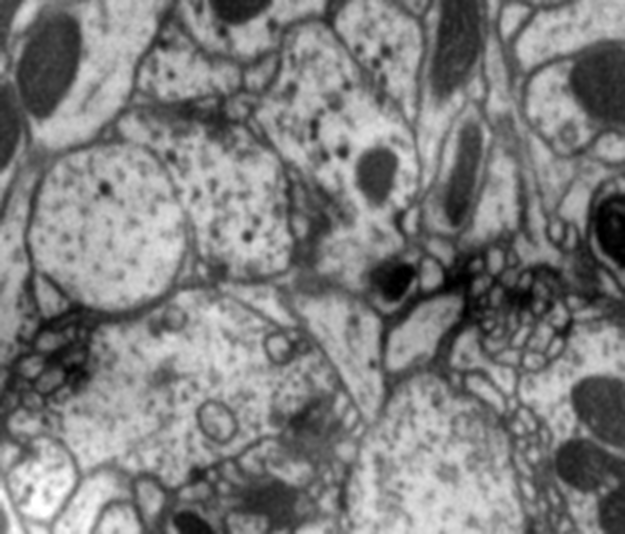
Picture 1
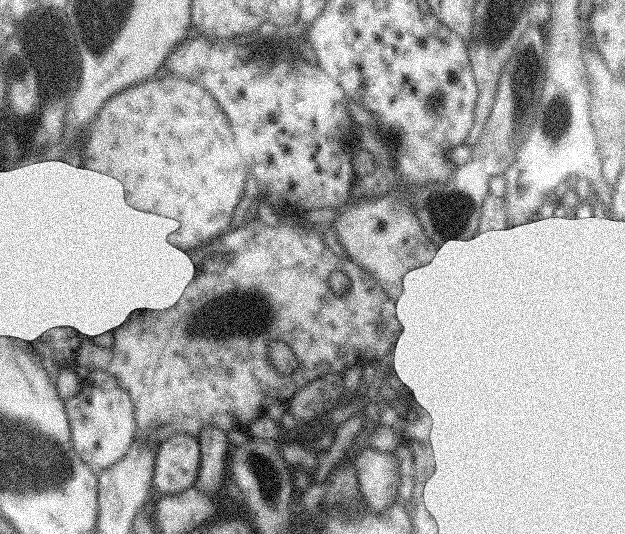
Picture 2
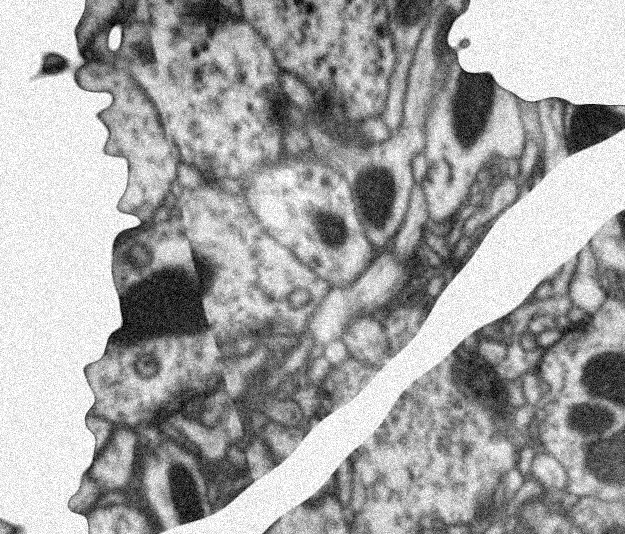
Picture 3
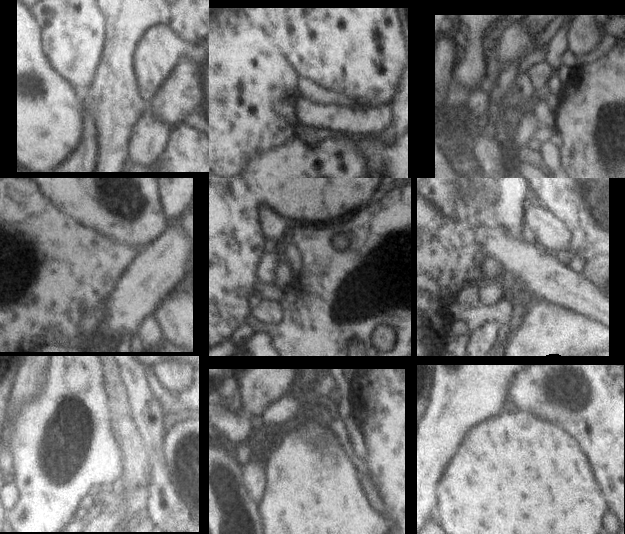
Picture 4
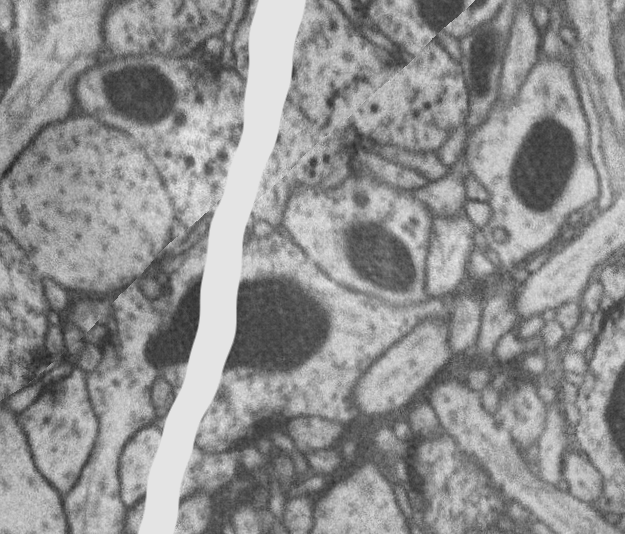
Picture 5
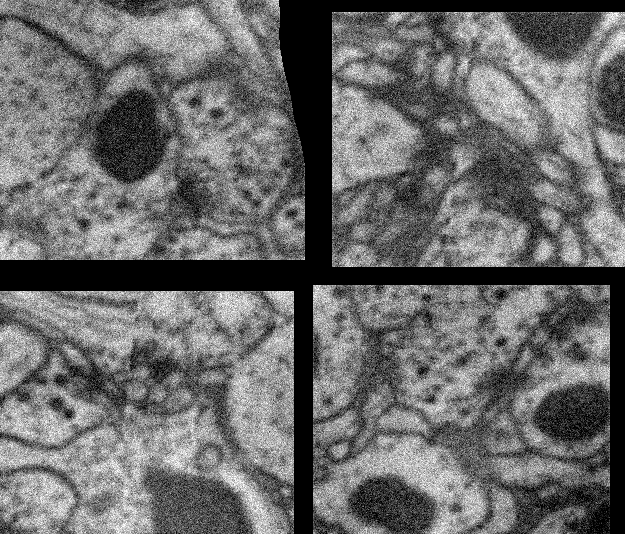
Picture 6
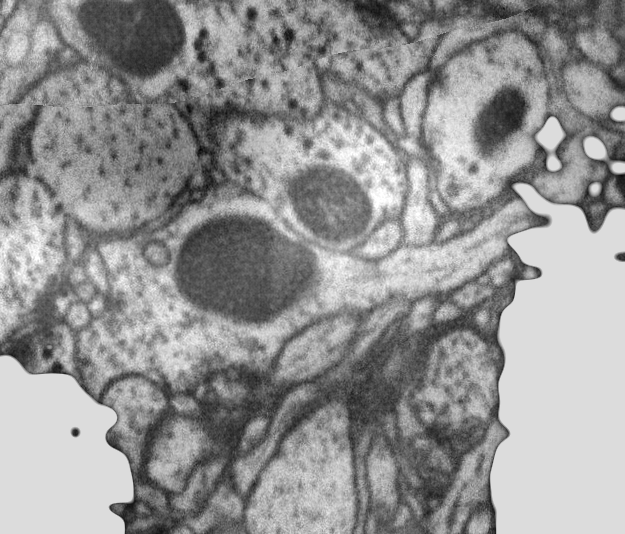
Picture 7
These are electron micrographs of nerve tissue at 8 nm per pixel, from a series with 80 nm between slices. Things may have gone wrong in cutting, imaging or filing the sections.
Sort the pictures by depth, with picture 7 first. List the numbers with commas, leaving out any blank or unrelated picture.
7, 6, 5, 4, 3, 2, 1

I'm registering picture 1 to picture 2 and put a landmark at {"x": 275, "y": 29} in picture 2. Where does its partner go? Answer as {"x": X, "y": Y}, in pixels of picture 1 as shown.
{"x": 218, "y": 93}

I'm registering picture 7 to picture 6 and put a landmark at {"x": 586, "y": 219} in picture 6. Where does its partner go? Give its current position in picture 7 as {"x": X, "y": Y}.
{"x": 460, "y": 274}

